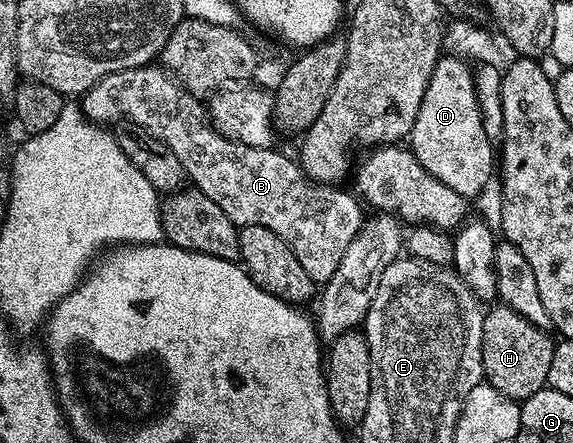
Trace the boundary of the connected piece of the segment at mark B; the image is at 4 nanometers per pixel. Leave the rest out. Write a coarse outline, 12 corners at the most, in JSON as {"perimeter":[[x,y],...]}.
{"perimeter":[[151,63],[81,94],[172,147],[235,225],[268,227],[314,282],[332,279],[364,212],[295,158],[228,139]]}

